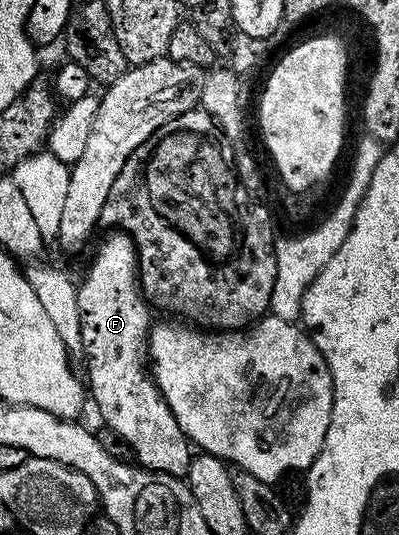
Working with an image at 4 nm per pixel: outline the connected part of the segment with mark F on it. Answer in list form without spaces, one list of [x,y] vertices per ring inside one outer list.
[[[114,231],[110,238],[103,243],[98,249],[98,258],[90,267],[86,278],[83,279],[82,285],[77,286],[78,306],[80,307],[80,331],[82,332],[81,352],[86,352],[86,373],[88,378],[88,393],[92,398],[92,405],[98,408],[98,413],[102,416],[101,424],[105,428],[116,431],[116,435],[120,435],[132,447],[134,452],[134,461],[141,468],[151,469],[153,473],[170,473],[174,477],[185,478],[188,467],[190,466],[190,458],[192,456],[191,442],[187,441],[186,433],[180,427],[180,423],[176,423],[176,415],[172,415],[172,411],[168,407],[168,403],[162,397],[162,392],[158,389],[158,385],[154,382],[153,376],[148,372],[148,334],[152,328],[152,320],[150,321],[151,306],[145,297],[142,296],[142,290],[138,284],[138,251],[134,247],[134,241],[129,235],[121,231]]]

